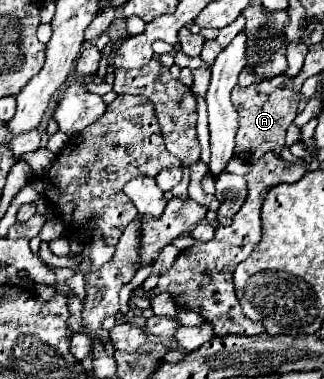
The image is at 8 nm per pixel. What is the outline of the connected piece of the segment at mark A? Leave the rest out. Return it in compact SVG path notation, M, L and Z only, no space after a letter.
M277 75L249 87L235 87L231 91L231 101L239 111L235 155L245 163L255 163L267 151L279 155L285 147L285 131L293 123L299 105L299 93L293 89L293 79L287 75Z

